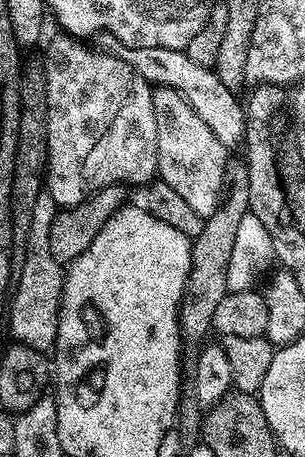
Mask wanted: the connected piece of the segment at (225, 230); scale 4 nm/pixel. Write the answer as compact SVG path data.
M231 161L225 166L225 181L227 190L224 192L222 201L215 209L215 213L209 215L203 225L203 233L199 233L193 240L193 252L191 253L191 273L185 286L185 295L181 298L181 337L186 344L200 344L206 338L205 334L210 334L215 317L215 309L219 301L229 294L230 289L227 285L227 264L231 261L231 249L235 246L235 233L239 230L239 221L250 214L249 209L249 174L244 162Z

